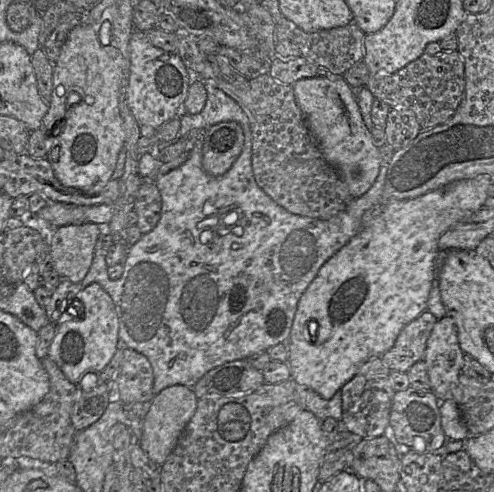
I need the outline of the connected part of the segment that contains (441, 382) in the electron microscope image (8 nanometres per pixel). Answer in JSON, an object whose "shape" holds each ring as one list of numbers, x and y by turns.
{"shape":[[446,315,436,321,427,339,423,357,430,391,439,402,451,398,451,391,461,374,463,359,455,322]]}

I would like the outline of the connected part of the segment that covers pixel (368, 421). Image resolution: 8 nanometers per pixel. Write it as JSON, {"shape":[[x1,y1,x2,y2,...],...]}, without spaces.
{"shape":[[370,358,342,386,340,390,342,417,338,423,341,423,347,431,363,439,383,436,385,428,389,425,390,409,395,392,389,380,390,372,380,358]]}

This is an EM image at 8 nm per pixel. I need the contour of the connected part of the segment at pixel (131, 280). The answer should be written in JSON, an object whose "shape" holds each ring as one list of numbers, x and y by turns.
{"shape":[[198,81,202,81,204,83,207,92,207,100,203,110,200,113,187,114,187,118,183,120,184,123,186,123,184,128,187,129,188,124,190,124,192,125,192,129,190,131,192,131,194,129,208,129,209,127,221,122,237,122,242,127,244,133,244,145,240,156,231,166,228,172,220,177,212,177,205,173,202,168,202,149,204,141,199,141,189,153,188,159,184,164,177,169,174,169,161,176,155,182,162,199,160,220,152,231,142,235,138,242,128,248,128,252,124,260,124,271,122,276,118,280,112,280,108,276,108,265,106,263,107,252,103,249,103,237,100,236,96,242,94,257,89,271,84,279,80,282,82,289,91,283,98,283,110,295,115,305,119,320,119,339,124,341,129,349,135,350,149,360,153,369,153,393,155,395,172,385,184,385,193,388,194,385,208,371,217,366,240,359,247,359,256,353,266,352,266,350,279,343,286,343,290,335,293,319,302,294,316,277,322,265,343,246,345,246,362,229,361,219,364,212,379,204,381,201,382,191,384,189,386,175,388,172,388,166,382,165,371,188,362,196,352,199,343,211,329,219,313,219,291,214,273,202,259,188,255,181,251,164,252,133,249,120,245,112,237,102,226,95,222,90,218,89,216,86,212,86,212,81]]}

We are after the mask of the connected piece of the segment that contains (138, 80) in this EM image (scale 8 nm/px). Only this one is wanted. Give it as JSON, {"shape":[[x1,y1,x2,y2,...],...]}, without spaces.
{"shape":[[134,29,129,41,129,58,125,102,137,123,156,130,179,117,190,86,187,70,180,57,154,47,144,32]]}

